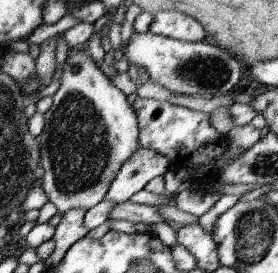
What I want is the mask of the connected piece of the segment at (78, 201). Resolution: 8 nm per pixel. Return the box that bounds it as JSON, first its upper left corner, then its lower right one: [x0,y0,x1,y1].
[40,47,140,213]

